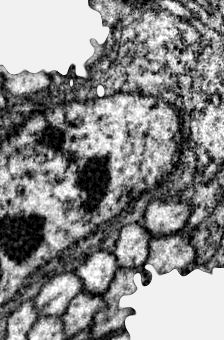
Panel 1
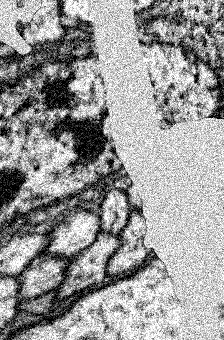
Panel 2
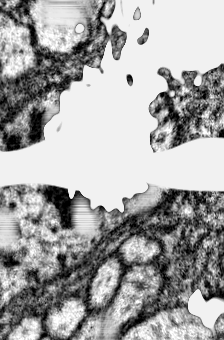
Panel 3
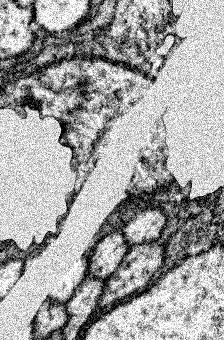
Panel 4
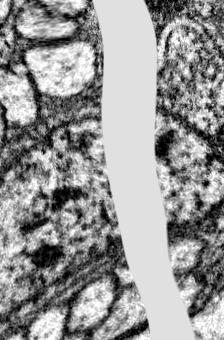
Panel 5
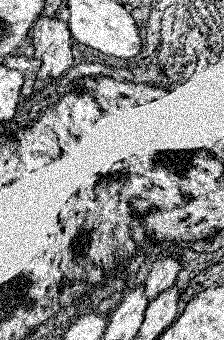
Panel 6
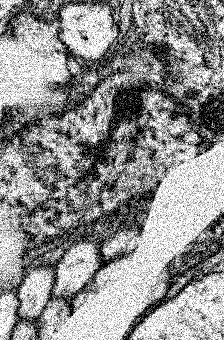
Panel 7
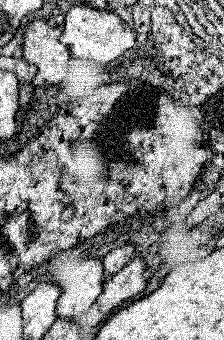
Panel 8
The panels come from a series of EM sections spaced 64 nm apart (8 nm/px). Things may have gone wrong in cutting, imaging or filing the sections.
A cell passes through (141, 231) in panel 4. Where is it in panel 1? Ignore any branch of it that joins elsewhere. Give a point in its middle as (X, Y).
(162, 217)

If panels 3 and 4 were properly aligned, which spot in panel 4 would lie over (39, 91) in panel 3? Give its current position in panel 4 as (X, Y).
(32, 65)

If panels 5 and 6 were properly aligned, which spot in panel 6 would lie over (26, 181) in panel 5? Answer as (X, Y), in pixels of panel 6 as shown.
(49, 130)

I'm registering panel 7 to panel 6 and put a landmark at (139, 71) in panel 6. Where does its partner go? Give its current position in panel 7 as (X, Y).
(115, 55)

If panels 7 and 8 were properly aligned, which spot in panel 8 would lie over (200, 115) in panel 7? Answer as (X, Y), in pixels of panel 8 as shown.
(197, 113)

